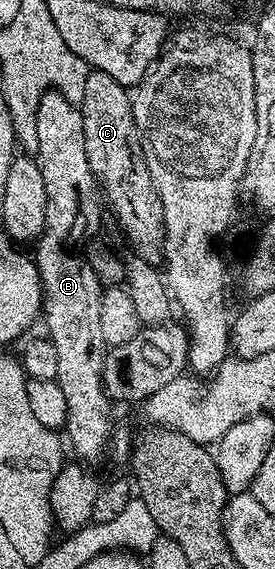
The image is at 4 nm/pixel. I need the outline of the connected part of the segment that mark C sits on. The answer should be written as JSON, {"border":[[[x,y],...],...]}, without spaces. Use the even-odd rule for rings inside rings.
{"border":[[[91,69],[84,84],[84,96],[80,103],[84,120],[84,152],[88,152],[88,164],[94,173],[101,193],[118,221],[124,237],[137,257],[157,267],[163,261],[162,241],[166,239],[160,196],[152,184],[152,172],[144,160],[144,148],[136,132],[136,120],[132,116],[132,98],[127,87],[121,86],[108,72]]]}

